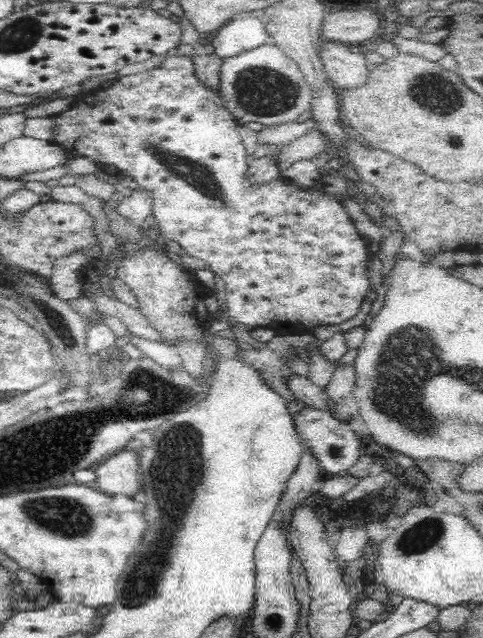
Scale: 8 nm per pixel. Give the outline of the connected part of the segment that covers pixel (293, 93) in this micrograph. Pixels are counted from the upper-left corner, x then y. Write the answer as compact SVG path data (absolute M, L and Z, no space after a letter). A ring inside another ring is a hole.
M273 43L260 44L251 50L242 50L238 55L221 58L220 87L219 91L224 101L224 106L235 118L239 125L248 122L260 122L267 124L284 124L288 121L297 121L307 112L313 102L313 88L307 83L305 74L290 57L288 57L278 45Z

